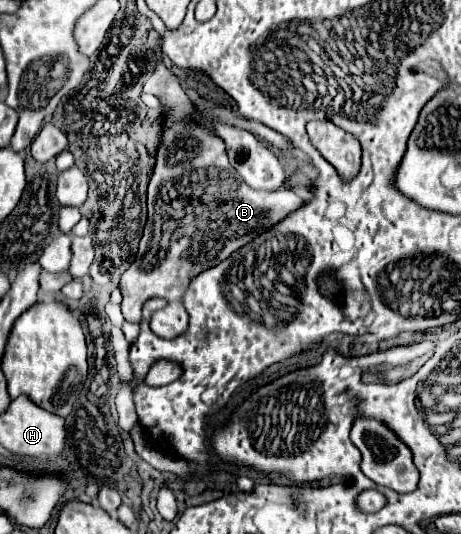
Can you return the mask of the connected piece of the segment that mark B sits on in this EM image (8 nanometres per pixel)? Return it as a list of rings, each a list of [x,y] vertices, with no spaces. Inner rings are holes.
[[[162,60],[156,64],[154,74],[144,86],[144,92],[150,92],[162,100],[166,108],[166,124],[164,138],[156,156],[156,168],[148,186],[148,222],[144,226],[140,250],[136,254],[136,260],[130,264],[130,268],[122,274],[120,280],[120,290],[124,296],[122,314],[128,322],[138,322],[142,316],[142,304],[148,298],[164,298],[172,310],[172,320],[168,320],[168,338],[176,338],[188,328],[188,312],[182,306],[182,296],[188,290],[190,282],[206,268],[226,260],[232,252],[248,244],[266,228],[272,228],[274,224],[282,222],[288,214],[302,208],[304,200],[296,196],[290,188],[280,188],[276,192],[258,192],[252,190],[246,182],[242,182],[238,172],[234,172],[232,164],[228,162],[224,142],[200,124],[200,116],[194,104],[190,102],[190,96],[180,86],[180,78],[174,76]],[[154,246],[166,248],[168,254],[154,254]]]

